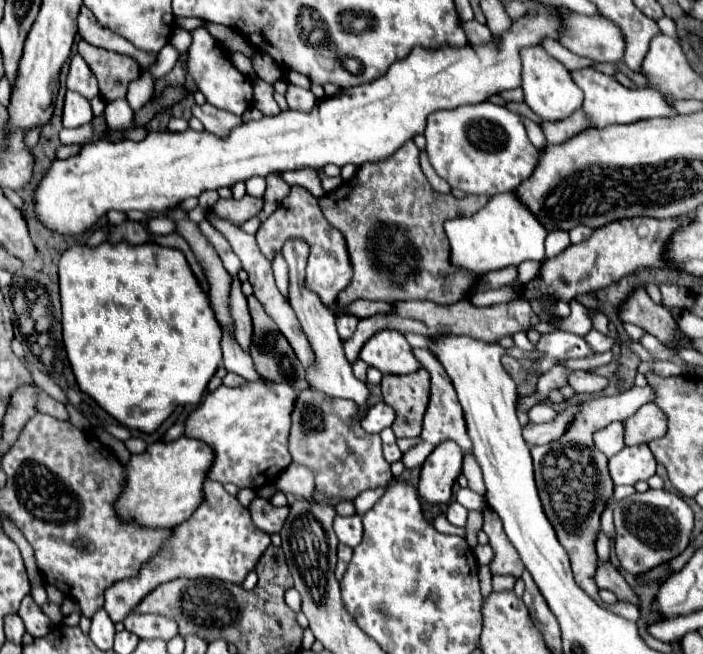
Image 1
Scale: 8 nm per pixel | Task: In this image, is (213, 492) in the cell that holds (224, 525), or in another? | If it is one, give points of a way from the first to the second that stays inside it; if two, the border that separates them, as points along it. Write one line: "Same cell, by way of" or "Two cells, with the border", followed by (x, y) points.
Same cell, by way of (226, 509)

